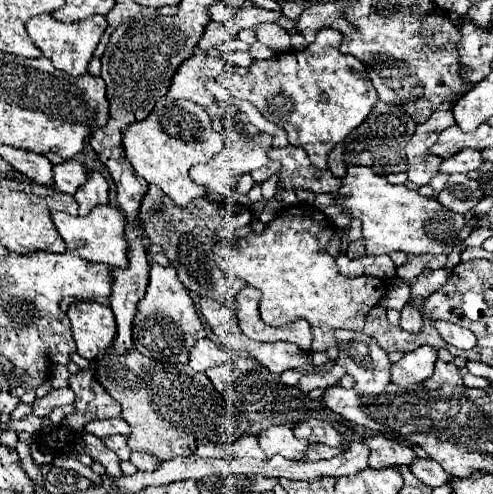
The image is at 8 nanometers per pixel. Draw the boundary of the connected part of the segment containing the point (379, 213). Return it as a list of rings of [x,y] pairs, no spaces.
[[[348,167],[338,193],[350,195],[342,207],[348,209],[352,217],[362,219],[366,255],[390,255],[394,251],[408,255],[440,255],[466,223],[464,215],[444,209],[434,199],[422,197],[406,185],[390,185],[386,177],[376,175],[368,167]]]

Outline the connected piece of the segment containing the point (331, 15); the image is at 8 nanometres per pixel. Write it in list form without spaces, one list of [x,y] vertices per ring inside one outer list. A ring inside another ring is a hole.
[[[324,3],[324,5],[314,5],[314,7],[308,7],[300,19],[298,19],[298,25],[296,29],[304,35],[304,39],[308,43],[312,43],[316,39],[316,33],[322,29],[322,27],[332,27],[332,29],[338,29],[340,33],[344,35],[352,35],[356,31],[356,25],[352,25],[346,17],[344,17],[344,11],[336,5],[336,3]]]

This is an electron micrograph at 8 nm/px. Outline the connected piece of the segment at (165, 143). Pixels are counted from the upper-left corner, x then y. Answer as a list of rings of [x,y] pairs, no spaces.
[[[164,97],[156,103],[150,117],[130,125],[122,137],[126,157],[134,165],[134,171],[148,183],[158,185],[176,205],[186,207],[196,197],[206,197],[208,189],[198,185],[190,177],[190,167],[206,163],[214,153],[222,149],[222,135],[212,129],[210,115],[192,101],[172,101]]]

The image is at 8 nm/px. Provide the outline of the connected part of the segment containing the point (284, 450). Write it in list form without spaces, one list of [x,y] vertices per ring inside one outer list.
[[[270,427],[266,431],[260,431],[260,449],[272,457],[274,453],[286,457],[286,459],[304,459],[308,451],[308,441],[298,439],[290,427]]]

